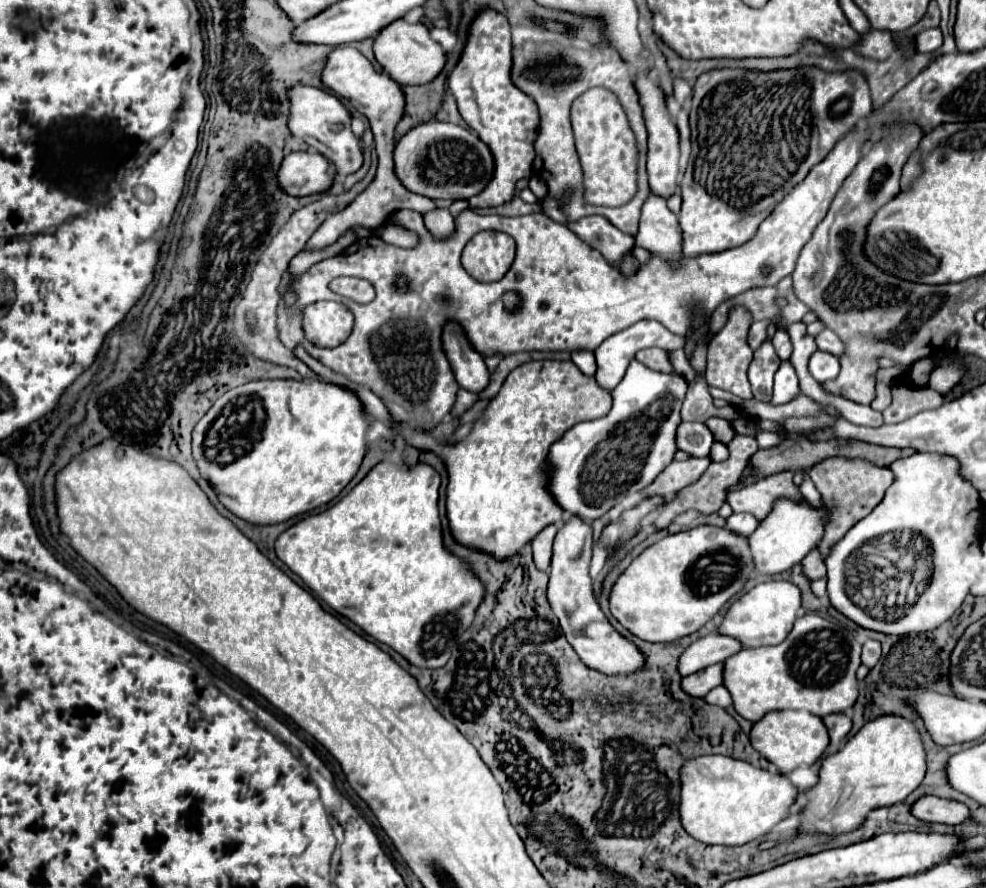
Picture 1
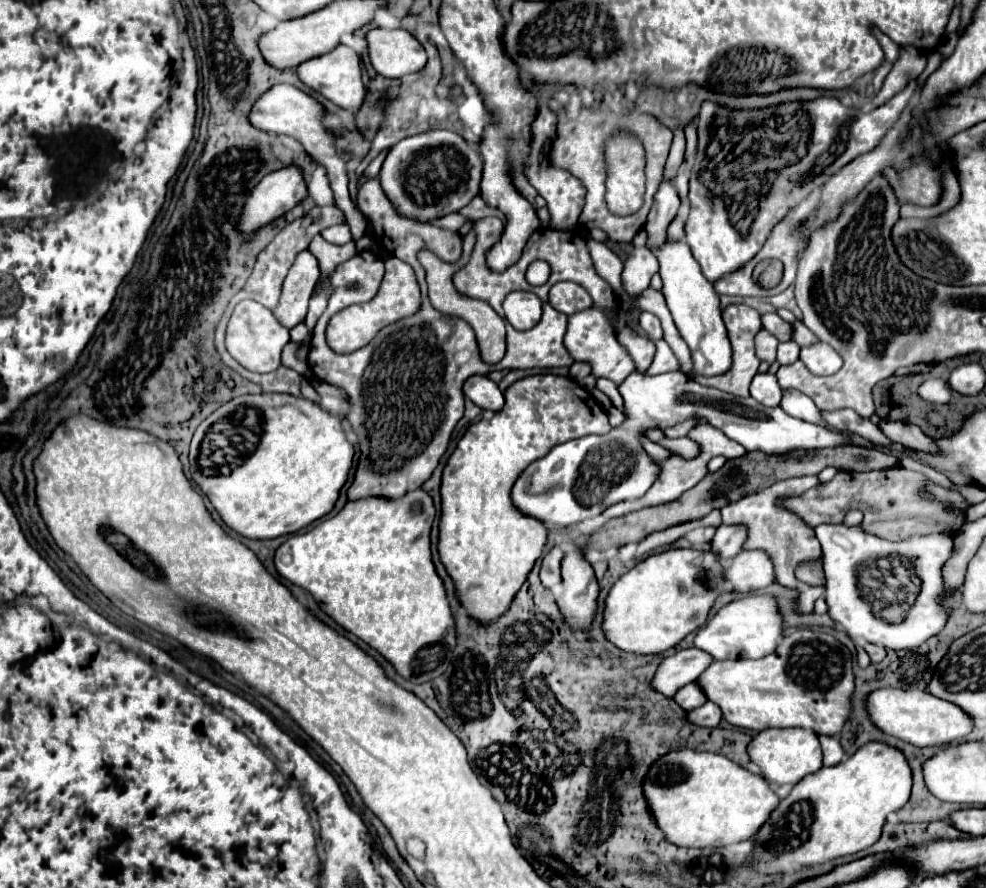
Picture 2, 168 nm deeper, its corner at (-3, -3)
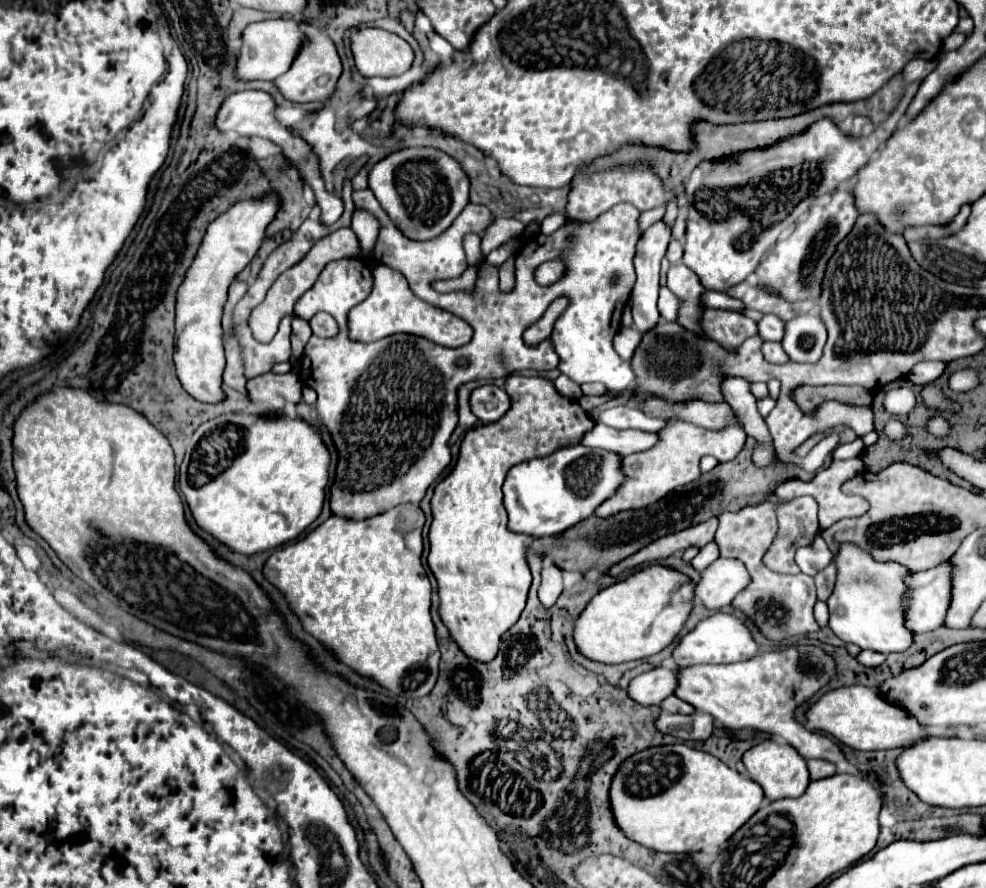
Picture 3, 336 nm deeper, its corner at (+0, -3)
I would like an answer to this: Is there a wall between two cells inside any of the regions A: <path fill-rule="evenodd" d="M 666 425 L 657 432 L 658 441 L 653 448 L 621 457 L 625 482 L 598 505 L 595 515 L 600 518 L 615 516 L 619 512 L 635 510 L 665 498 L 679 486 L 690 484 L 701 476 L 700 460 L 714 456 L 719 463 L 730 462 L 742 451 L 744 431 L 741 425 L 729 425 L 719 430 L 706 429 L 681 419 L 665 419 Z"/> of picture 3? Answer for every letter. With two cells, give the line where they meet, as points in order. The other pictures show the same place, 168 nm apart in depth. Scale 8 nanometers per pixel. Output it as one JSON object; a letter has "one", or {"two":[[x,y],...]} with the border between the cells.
{"A":"one"}

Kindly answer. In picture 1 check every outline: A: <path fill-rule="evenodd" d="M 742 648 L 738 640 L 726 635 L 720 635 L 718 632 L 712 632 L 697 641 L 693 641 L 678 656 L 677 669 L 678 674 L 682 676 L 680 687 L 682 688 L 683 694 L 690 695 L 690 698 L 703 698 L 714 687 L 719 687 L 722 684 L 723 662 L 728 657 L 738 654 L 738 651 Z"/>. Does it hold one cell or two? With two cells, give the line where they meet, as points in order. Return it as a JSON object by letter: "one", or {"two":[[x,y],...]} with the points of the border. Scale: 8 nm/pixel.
{"A":{"two":[[722,663],[709,664],[682,678]]}}

